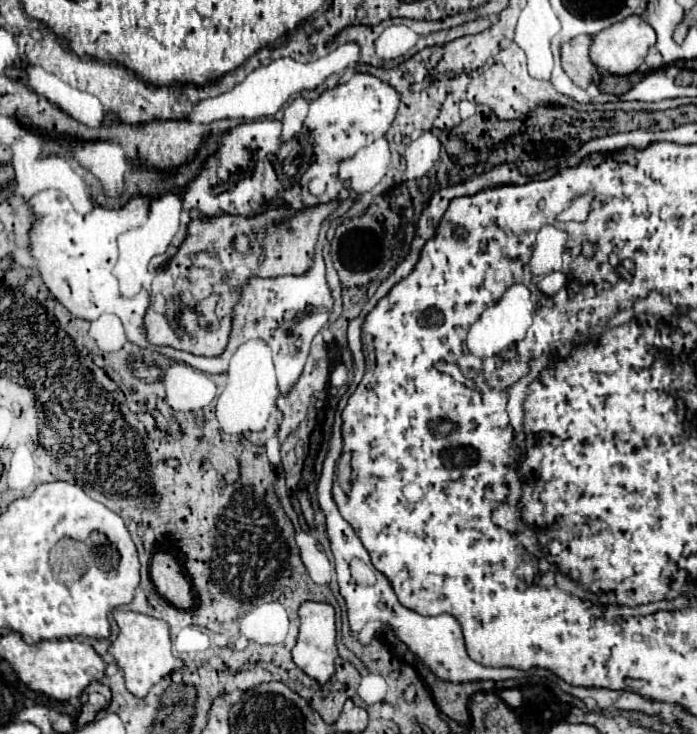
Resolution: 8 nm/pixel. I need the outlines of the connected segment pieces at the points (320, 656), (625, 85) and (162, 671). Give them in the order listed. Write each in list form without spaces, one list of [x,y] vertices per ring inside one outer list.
[[[303,602],[301,608],[299,608],[299,618],[301,618],[299,638],[297,638],[297,644],[291,650],[293,662],[307,676],[317,680],[319,684],[325,684],[335,674],[335,668],[333,668],[333,662],[337,658],[337,648],[335,648],[335,610],[333,610],[333,606],[323,604],[323,602]]]
[[[633,72],[633,74],[627,74],[627,76],[603,74],[603,76],[601,76],[601,82],[599,82],[599,88],[601,88],[601,92],[621,96],[621,94],[625,94],[629,88],[633,88],[641,78],[643,78],[641,72]]]
[[[115,610],[113,618],[119,626],[119,636],[113,642],[113,646],[109,646],[109,654],[115,658],[115,664],[121,668],[125,676],[125,686],[133,696],[145,696],[149,688],[157,684],[163,676],[183,666],[183,662],[173,658],[171,654],[169,628],[165,622],[149,618],[145,614],[121,612],[121,610]]]

